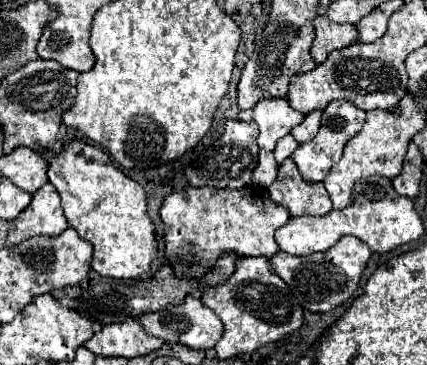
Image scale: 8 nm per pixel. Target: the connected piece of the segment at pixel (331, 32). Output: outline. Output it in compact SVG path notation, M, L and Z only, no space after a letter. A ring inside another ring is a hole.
M318 16L314 20L314 44L310 46L310 56L320 64L326 60L326 56L332 50L346 48L350 44L356 44L358 32L352 24L334 24L328 20L328 16Z

